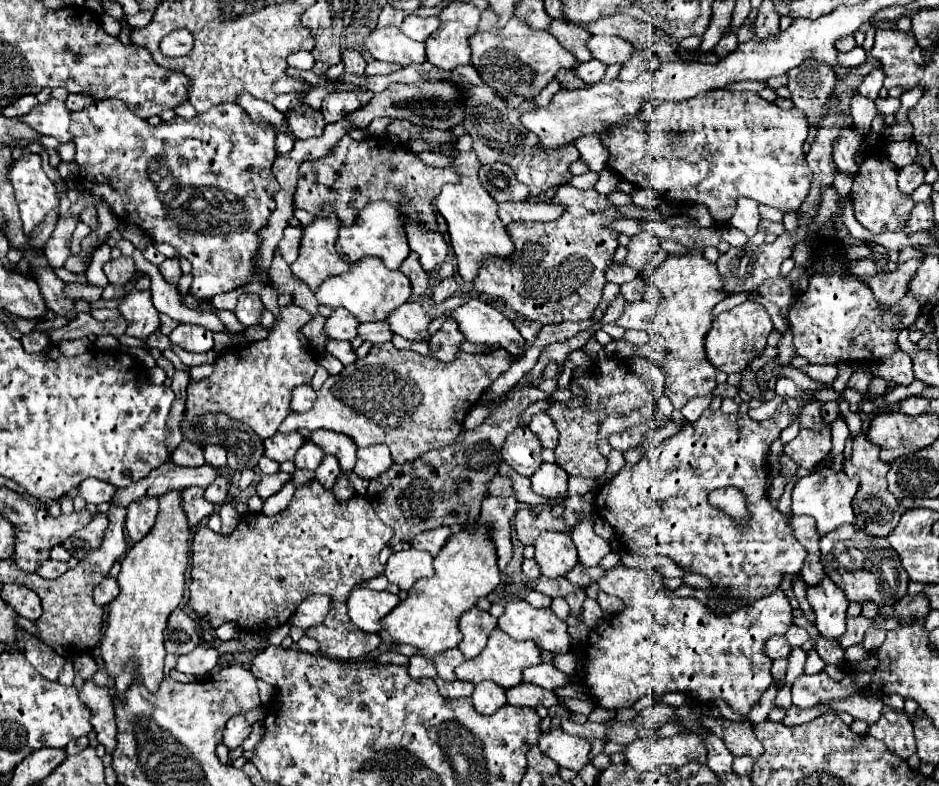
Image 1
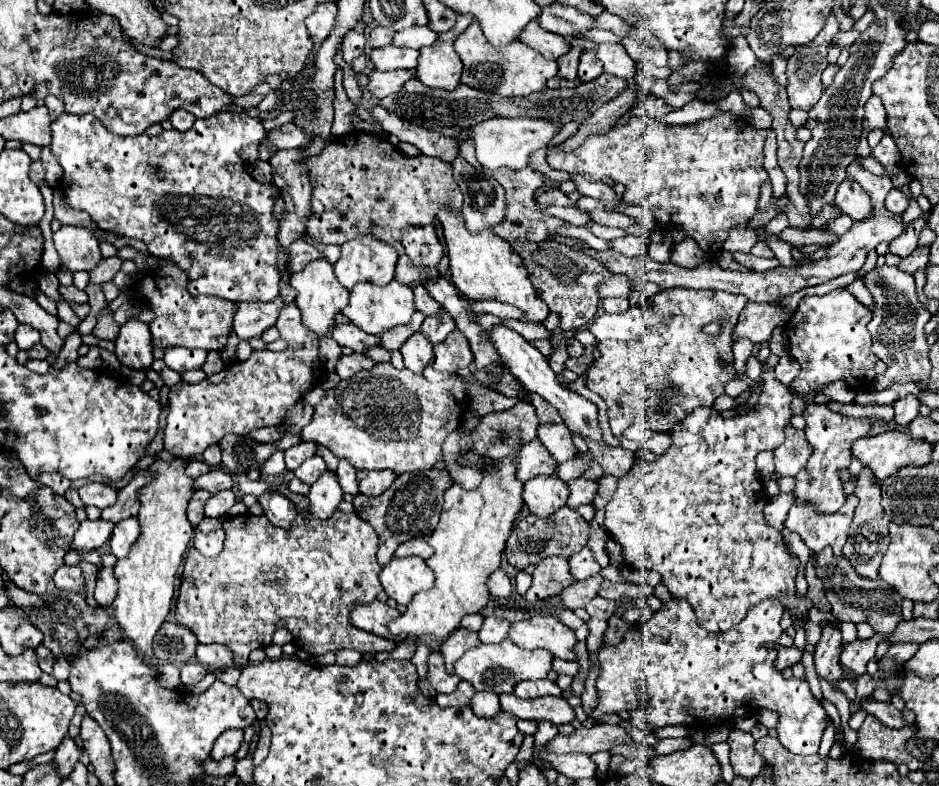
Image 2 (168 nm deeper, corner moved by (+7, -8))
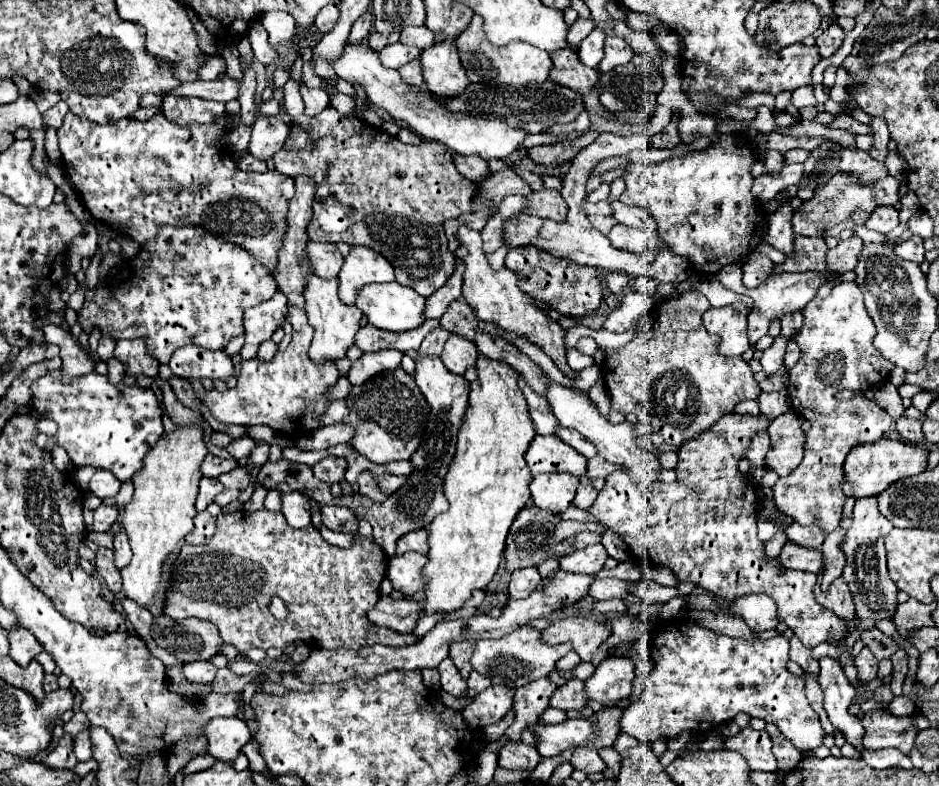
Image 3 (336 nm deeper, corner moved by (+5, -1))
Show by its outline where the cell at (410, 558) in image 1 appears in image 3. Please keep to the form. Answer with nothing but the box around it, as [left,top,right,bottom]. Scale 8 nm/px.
[387,553,427,595]

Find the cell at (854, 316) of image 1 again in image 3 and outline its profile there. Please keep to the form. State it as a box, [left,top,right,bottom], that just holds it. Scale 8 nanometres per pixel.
[773,281,895,533]

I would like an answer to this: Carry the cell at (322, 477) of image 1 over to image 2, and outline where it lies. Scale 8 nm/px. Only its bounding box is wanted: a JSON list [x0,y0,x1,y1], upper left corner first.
[307,470,343,520]

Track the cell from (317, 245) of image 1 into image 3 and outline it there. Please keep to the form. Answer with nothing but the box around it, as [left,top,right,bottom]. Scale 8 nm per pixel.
[305,275,361,363]

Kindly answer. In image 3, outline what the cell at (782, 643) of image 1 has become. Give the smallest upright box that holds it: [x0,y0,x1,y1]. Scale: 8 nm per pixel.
[789,637,819,675]

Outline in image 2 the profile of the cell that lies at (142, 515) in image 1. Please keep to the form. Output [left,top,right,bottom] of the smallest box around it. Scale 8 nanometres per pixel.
[109,516,141,558]

